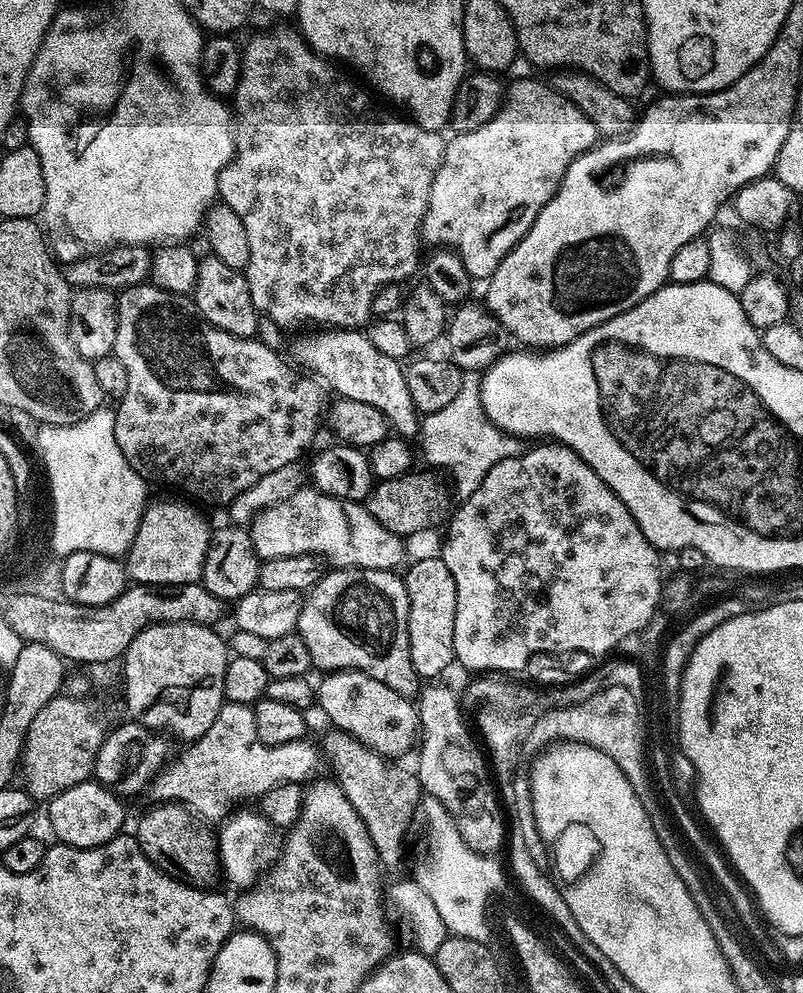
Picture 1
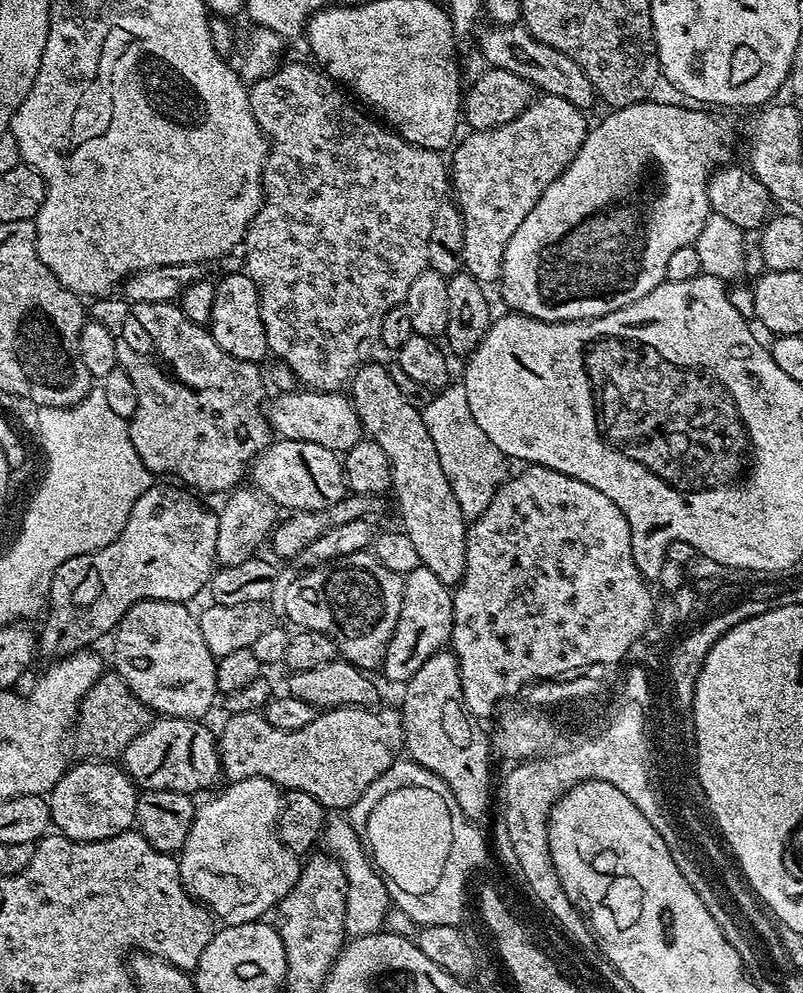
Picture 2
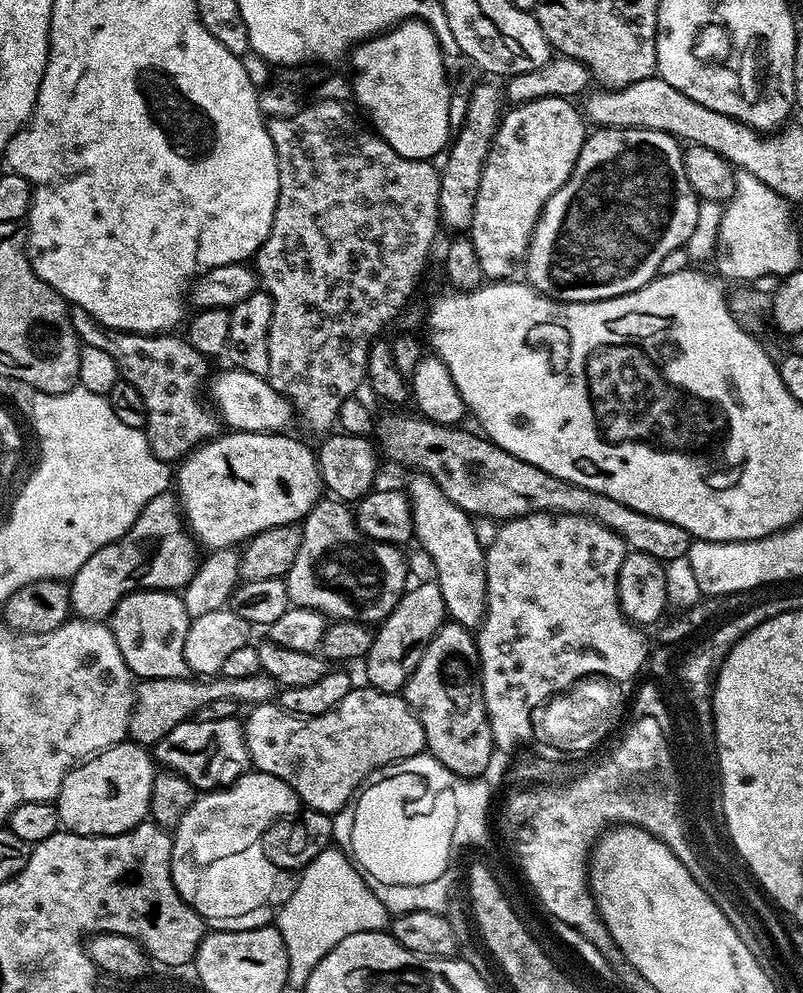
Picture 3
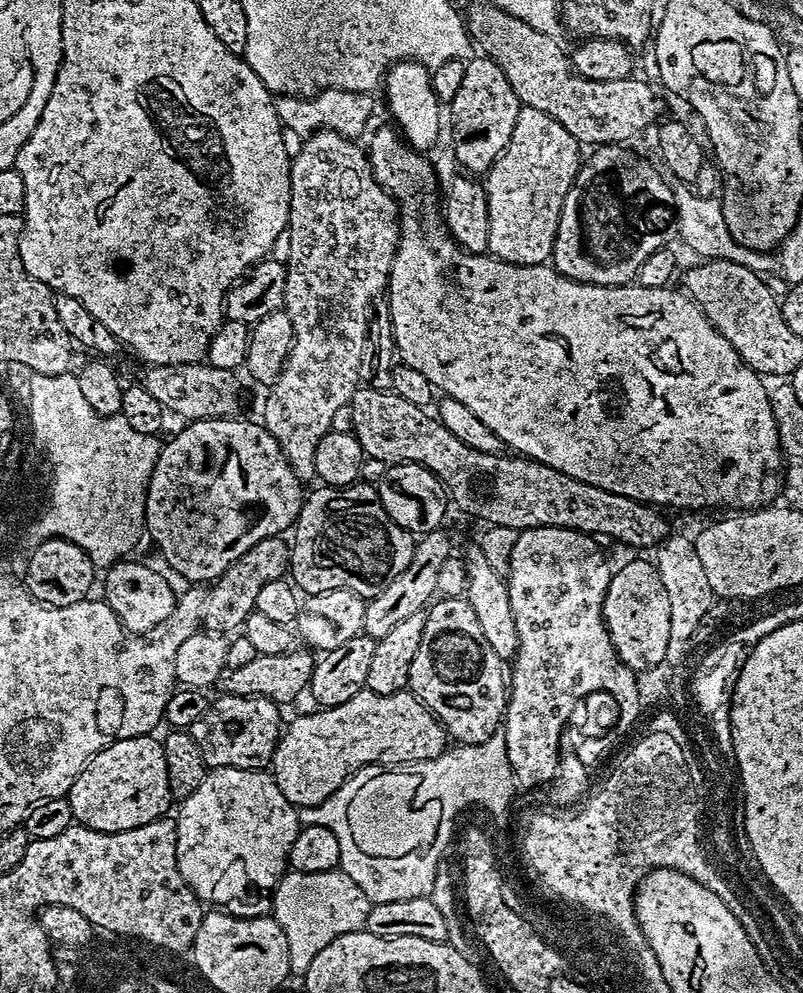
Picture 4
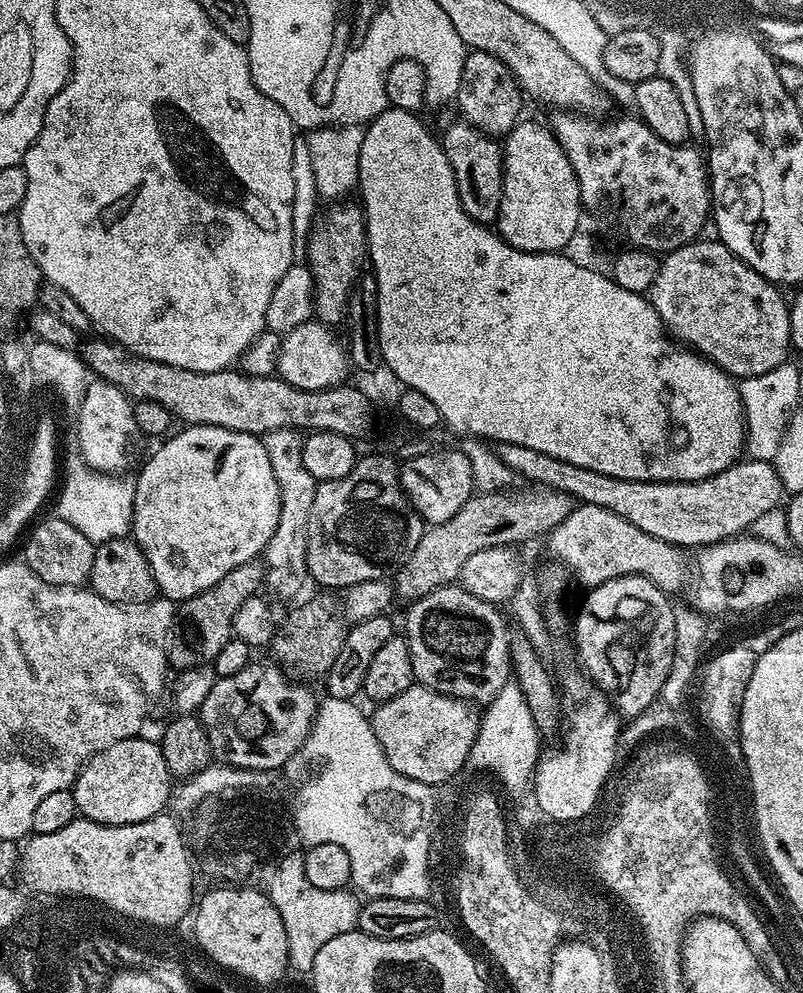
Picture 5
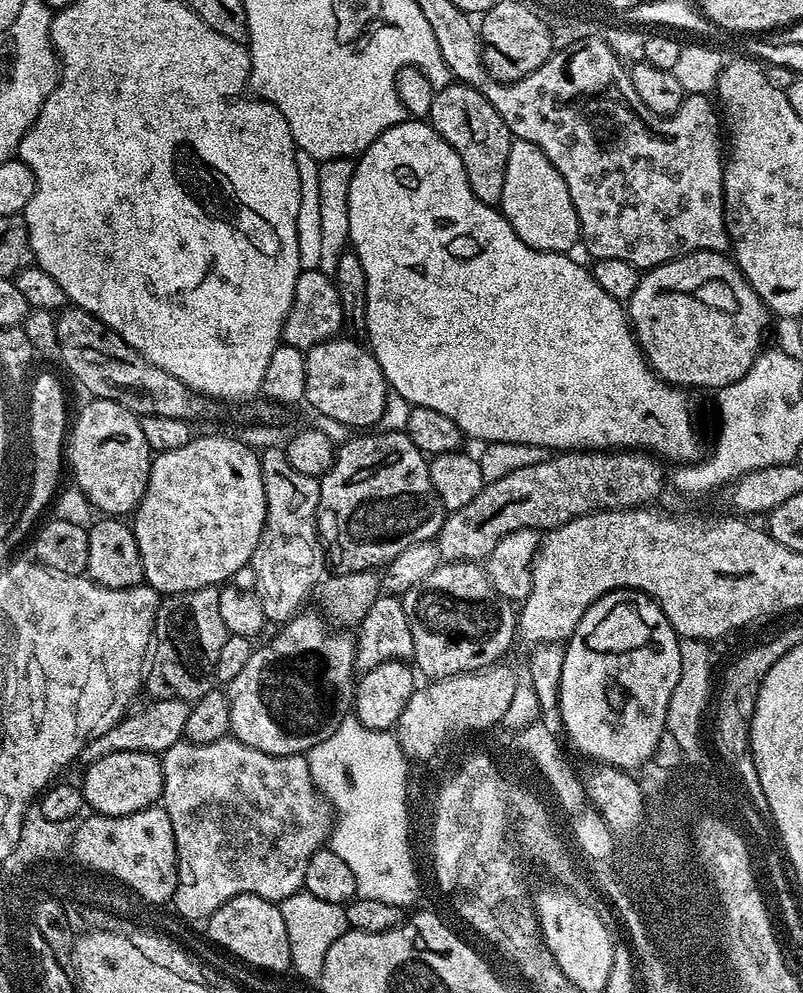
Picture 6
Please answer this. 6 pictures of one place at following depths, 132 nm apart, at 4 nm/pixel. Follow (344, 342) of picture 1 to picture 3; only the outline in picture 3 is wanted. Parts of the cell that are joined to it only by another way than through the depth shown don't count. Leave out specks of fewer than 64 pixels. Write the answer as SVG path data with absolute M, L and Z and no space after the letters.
M416 474L413 477L413 480L406 485L406 491L408 501L412 503L412 531L415 543L420 543L417 545L426 554L430 554L430 558L434 562L436 571L434 583L442 590L442 602L447 619L466 629L475 630L484 620L484 611L488 601L486 566L484 565L485 545L483 543L480 545L480 536L476 533L475 526L472 525L475 524L473 517L463 512L458 506L454 506L454 502L450 502L450 498L446 498L446 494L442 494L442 490L430 477L423 474Z

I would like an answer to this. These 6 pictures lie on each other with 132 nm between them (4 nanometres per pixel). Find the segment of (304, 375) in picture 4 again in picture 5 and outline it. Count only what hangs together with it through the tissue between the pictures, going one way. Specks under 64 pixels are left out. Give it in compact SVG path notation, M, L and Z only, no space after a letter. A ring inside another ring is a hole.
M340 202L328 213L317 219L311 236L308 237L306 263L314 278L315 319L322 324L336 326L345 319L348 311L349 292L361 275L360 263L365 263L368 247L368 230L364 227L364 209L359 203ZM279 428L263 433L262 439L266 446L266 458L270 458L270 470L274 470L274 478L278 482L280 491L280 513L278 514L278 526L274 526L274 534L270 534L270 542L265 546L262 553L262 563L264 566L264 578L267 587L273 588L280 596L292 596L300 587L304 580L309 579L308 574L308 523L310 514L314 506L316 497L317 480L306 470L302 463L302 436L295 428Z

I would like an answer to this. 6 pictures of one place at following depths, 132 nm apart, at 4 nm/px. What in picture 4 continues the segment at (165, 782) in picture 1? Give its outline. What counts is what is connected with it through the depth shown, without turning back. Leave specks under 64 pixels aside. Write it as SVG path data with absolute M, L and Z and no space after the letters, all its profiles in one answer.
M365 690L342 706L315 711L296 716L289 724L287 721L270 765L278 790L297 809L316 808L326 802L359 768L370 764L411 766L446 751L446 733L436 715L407 690L394 694Z

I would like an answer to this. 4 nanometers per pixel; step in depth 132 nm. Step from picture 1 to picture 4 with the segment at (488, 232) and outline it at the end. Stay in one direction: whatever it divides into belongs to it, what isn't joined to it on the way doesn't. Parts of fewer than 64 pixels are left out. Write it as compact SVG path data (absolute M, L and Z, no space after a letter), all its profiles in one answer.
M521 107L518 122L514 122L514 134L510 134L506 150L492 163L483 181L490 210L490 242L487 255L511 264L548 264L552 259L562 202L566 202L566 194L581 163L582 145L565 126L542 110Z

